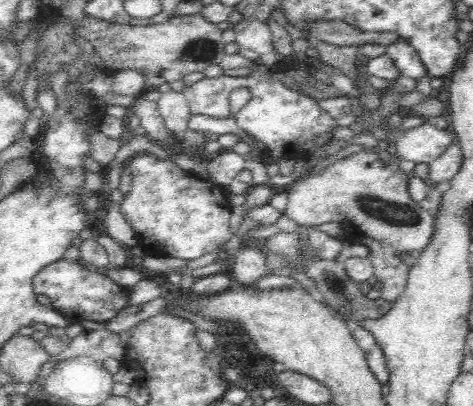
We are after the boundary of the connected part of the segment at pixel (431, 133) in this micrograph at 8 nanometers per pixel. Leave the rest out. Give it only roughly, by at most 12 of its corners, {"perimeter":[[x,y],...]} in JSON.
{"perimeter":[[425,123],[401,132],[396,159],[428,164],[455,141]]}

